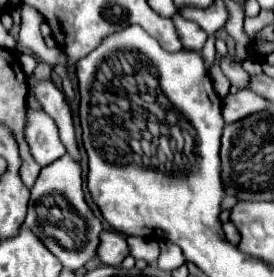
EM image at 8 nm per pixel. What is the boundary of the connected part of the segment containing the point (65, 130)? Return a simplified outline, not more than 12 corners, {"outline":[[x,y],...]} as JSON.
{"outline":[[34,81],[36,99],[56,121],[68,155],[80,163],[72,111],[52,81]]}

